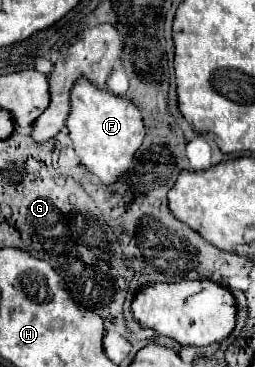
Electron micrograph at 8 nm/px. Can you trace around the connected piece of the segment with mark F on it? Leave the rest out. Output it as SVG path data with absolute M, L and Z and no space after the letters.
M87 77L77 79L71 89L71 111L65 123L81 163L105 185L115 183L119 175L131 167L131 159L143 143L145 135L141 111L137 105L127 97L107 91L105 87L97 87Z

